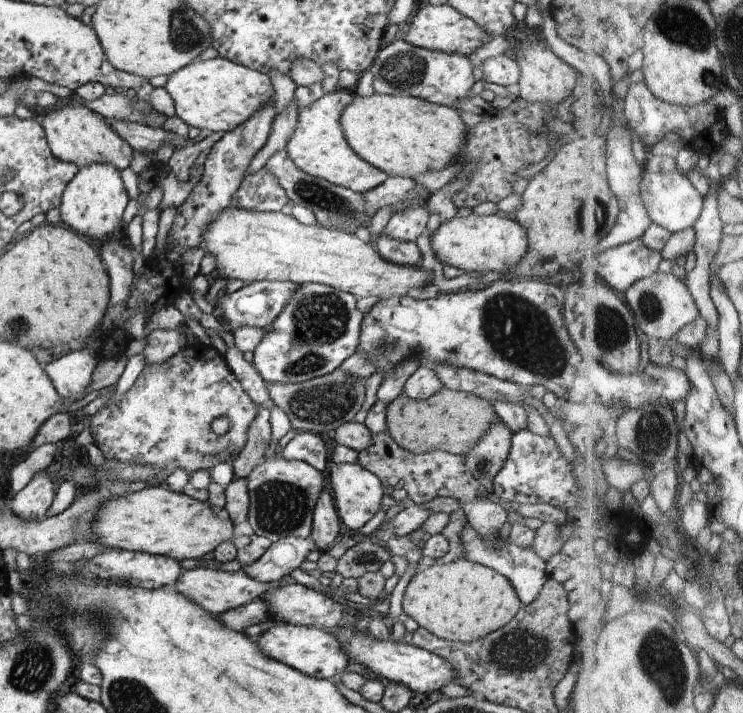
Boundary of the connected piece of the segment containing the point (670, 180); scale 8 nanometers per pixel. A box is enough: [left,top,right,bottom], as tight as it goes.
[643,170,707,232]

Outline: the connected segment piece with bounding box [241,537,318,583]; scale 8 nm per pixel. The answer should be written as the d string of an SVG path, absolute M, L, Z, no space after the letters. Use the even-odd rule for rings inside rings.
M286 537L273 542L256 562L241 569L250 578L261 583L274 582L288 576L306 560L306 556L317 550L314 541L308 538Z

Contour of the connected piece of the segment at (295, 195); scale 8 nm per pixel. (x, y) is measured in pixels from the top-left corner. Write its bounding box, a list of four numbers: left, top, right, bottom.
[263,150,371,230]

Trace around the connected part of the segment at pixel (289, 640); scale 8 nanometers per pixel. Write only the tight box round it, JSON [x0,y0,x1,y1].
[255,623,350,679]

